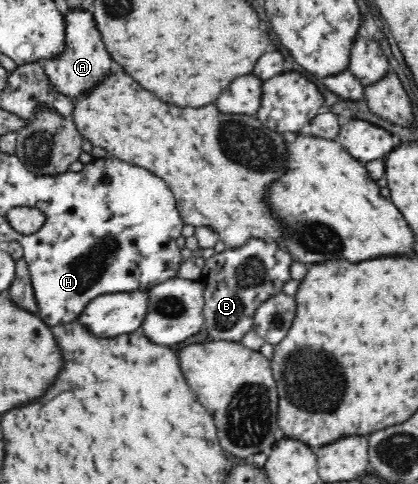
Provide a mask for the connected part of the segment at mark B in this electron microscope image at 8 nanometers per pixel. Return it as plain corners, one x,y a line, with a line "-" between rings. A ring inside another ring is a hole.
250,239
244,248
227,249
210,256
198,279
205,288
203,330
206,335
210,336
213,342
241,342
244,335
255,327
258,307
273,296
284,292
284,285
292,279
292,264
291,254
282,249
278,243
258,239

